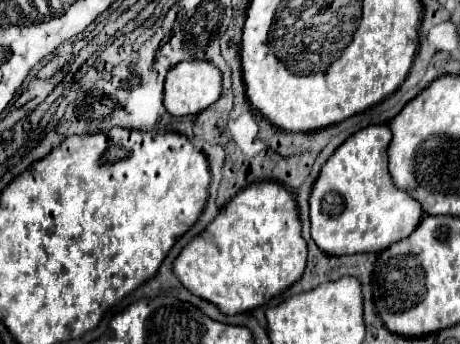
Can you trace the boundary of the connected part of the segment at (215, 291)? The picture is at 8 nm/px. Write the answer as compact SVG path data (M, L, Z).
M255 182L243 188L229 204L225 204L217 218L181 250L173 262L173 274L191 294L215 304L223 314L231 316L259 308L295 284L303 276L305 260L307 242L301 236L299 210L293 194L279 182Z

